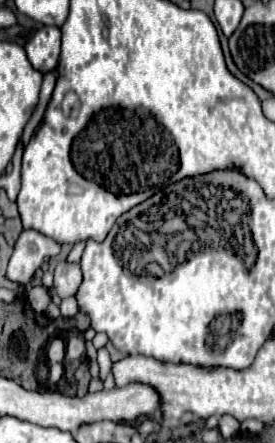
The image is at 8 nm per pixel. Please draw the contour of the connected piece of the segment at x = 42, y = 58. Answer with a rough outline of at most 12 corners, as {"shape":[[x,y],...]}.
{"shape":[[41,27],[25,43],[29,63],[47,73],[57,67],[61,31]]}

